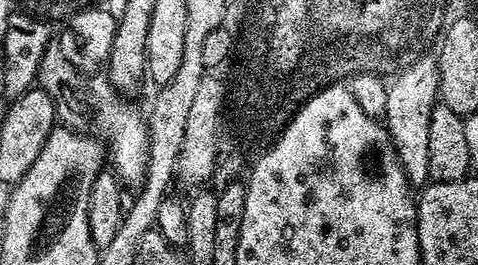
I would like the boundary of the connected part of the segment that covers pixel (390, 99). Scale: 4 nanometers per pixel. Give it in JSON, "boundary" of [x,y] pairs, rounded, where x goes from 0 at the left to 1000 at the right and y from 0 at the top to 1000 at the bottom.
{"boundary":[[[908,211],[883,215],[860,253],[845,257],[814,313],[810,336],[803,475],[812,494],[812,521],[824,532],[824,596],[833,608],[835,634],[849,653],[851,679],[866,702],[877,698],[874,706],[895,672],[895,468],[918,355],[916,226]]]}

